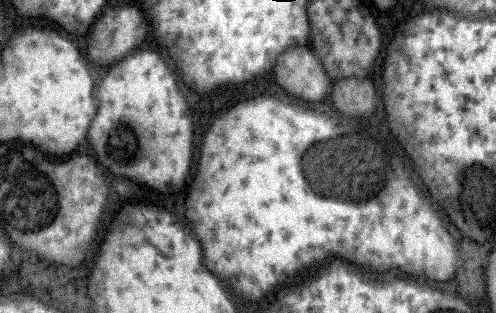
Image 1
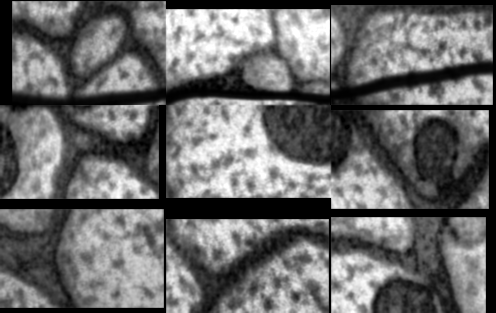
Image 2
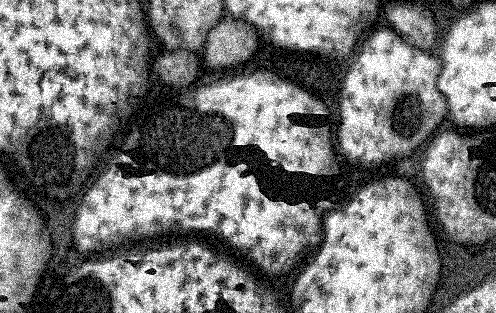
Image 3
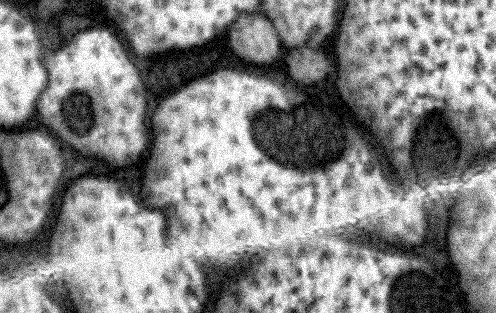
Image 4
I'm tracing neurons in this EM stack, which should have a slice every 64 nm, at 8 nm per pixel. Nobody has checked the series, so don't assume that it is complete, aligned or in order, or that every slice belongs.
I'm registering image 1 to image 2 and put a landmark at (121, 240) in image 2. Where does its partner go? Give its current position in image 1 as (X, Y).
(151, 274)

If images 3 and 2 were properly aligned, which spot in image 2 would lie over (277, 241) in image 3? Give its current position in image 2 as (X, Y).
(214, 232)

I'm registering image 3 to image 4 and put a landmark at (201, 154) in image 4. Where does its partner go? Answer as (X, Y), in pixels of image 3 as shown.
(286, 152)

